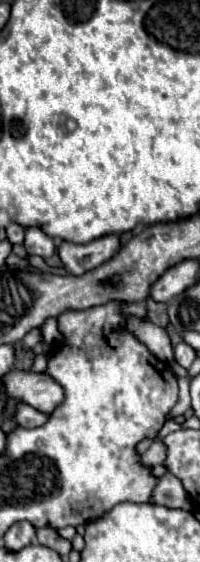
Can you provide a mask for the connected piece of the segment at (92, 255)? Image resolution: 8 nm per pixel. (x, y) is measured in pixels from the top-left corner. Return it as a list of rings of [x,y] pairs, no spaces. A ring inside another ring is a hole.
[[[106,235],[86,245],[62,241],[58,255],[72,275],[82,275],[84,271],[94,269],[96,265],[102,265],[104,261],[108,261],[118,249],[120,249],[120,237]]]

